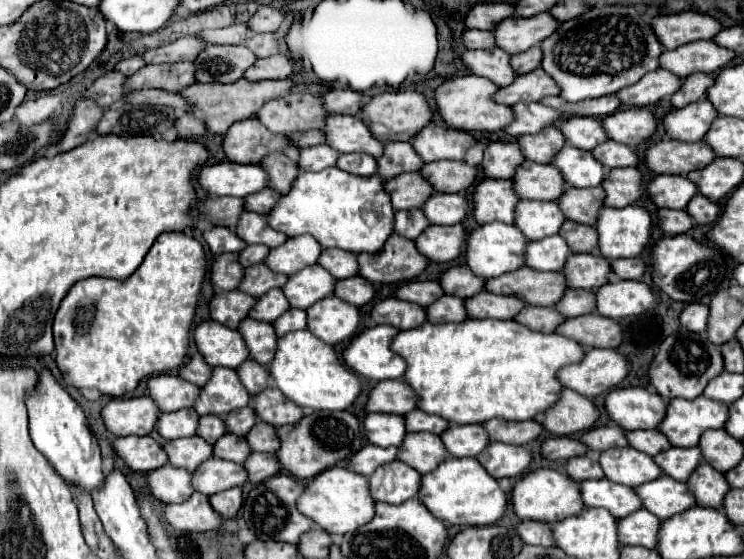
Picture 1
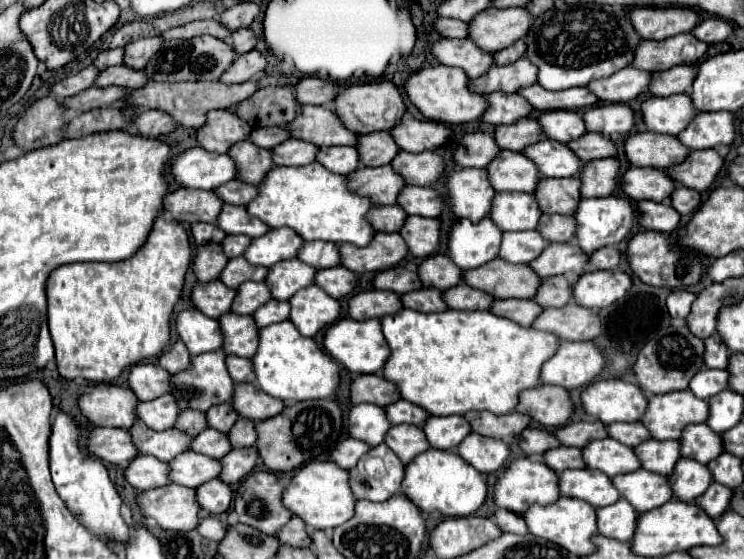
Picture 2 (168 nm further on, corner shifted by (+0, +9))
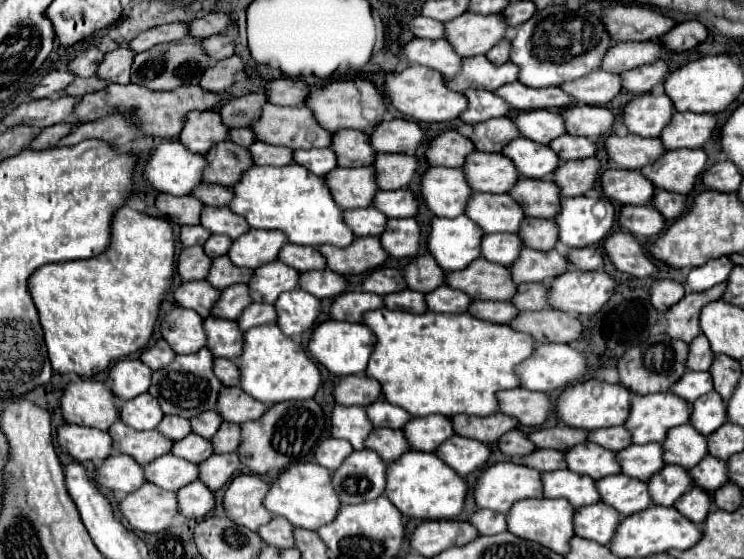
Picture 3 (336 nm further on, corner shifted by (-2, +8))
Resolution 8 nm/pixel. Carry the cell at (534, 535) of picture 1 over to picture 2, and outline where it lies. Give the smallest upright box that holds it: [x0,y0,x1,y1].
[495,509,529,535]

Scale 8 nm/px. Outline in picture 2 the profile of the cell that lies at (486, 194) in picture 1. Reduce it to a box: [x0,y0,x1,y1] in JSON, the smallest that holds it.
[447,169,497,221]

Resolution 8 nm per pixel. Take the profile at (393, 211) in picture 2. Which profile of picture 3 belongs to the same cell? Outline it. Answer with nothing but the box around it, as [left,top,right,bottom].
[343,206,387,236]

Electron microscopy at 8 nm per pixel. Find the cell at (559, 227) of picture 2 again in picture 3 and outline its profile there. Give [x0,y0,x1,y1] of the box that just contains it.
[517,218,559,250]

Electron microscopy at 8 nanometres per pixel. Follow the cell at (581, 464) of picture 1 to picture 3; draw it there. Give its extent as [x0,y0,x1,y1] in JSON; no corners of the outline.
[521,450,565,472]

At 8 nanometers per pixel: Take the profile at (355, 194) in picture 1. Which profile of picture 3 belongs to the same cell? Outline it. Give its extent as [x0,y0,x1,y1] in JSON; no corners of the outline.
[229,164,353,248]

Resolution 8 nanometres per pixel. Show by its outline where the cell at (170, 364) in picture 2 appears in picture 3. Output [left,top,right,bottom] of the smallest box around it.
[141,340,175,370]

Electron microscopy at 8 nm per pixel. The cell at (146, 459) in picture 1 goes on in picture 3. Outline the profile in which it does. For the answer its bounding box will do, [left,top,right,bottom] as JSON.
[57,424,113,464]

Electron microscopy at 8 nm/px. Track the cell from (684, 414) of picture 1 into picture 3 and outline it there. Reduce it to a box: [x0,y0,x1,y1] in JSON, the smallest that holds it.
[625,392,691,444]

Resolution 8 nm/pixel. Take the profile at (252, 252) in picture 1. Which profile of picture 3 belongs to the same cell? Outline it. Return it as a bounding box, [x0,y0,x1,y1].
[203,236,231,258]

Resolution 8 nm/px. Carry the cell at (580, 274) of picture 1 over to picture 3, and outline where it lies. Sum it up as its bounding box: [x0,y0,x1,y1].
[509,248,567,284]

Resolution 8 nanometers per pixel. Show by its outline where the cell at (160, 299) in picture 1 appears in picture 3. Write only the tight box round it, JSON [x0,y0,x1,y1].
[29,206,175,378]

